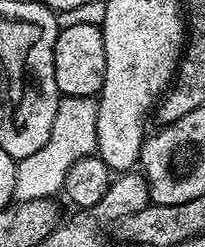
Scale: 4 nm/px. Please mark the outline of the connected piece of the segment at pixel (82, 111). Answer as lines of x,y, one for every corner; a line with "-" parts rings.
69,95
61,98
58,113
54,113
54,129
50,129
50,141
46,141
38,153
30,153
30,157
16,164
17,200
50,199
64,191
64,178
71,166
96,151
96,104
95,98

